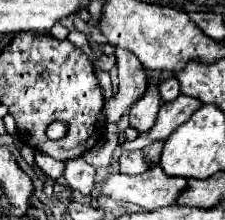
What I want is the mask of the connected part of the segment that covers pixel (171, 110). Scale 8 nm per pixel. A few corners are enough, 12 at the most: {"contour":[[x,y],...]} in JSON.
{"contour":[[177,96],[159,110],[155,126],[137,140],[126,151],[141,150],[153,140],[167,140],[203,104]]}

